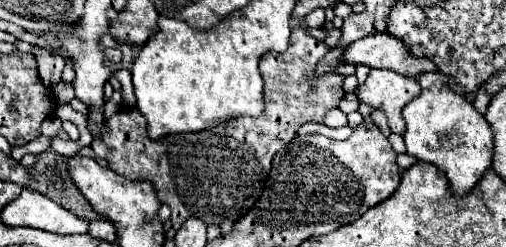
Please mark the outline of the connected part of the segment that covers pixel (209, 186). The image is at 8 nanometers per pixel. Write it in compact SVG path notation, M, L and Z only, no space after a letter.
M296 27L292 29L290 37L290 47L284 53L274 53L268 51L262 55L260 61L260 73L264 77L264 97L266 97L266 109L258 117L238 117L224 121L216 125L214 129L206 131L196 131L196 133L174 133L166 135L162 139L150 139L146 133L146 117L136 109L136 107L120 107L108 121L108 131L104 137L104 143L112 149L108 155L110 169L116 171L118 175L134 181L150 181L154 189L158 191L158 199L172 209L172 225L178 229L188 217L198 217L206 223L216 223L220 225L224 219L236 221L254 205L258 199L258 193L264 189L264 181L270 173L270 163L274 155L294 139L296 131L300 125L312 121L320 123L324 113L328 109L338 107L338 101L344 97L342 81L344 77L338 75L336 71L328 71L324 75L314 77L318 69L318 61L326 57L330 47L324 41L314 39L306 27Z

